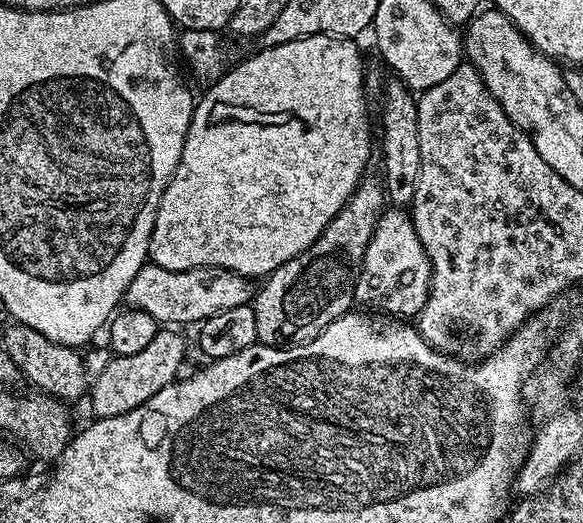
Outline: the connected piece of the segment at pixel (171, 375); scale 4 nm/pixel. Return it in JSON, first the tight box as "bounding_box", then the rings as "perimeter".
{"bounding_box":[87,327,185,417],"perimeter":[[[173,327],[158,328],[155,339],[143,347],[143,351],[135,355],[113,355],[107,367],[99,371],[97,376],[92,378],[87,389],[87,402],[93,408],[92,416],[114,417],[115,415],[127,415],[127,411],[135,411],[151,395],[159,395],[163,387],[178,380],[177,368],[185,361],[185,341],[180,337],[178,330]]]}

